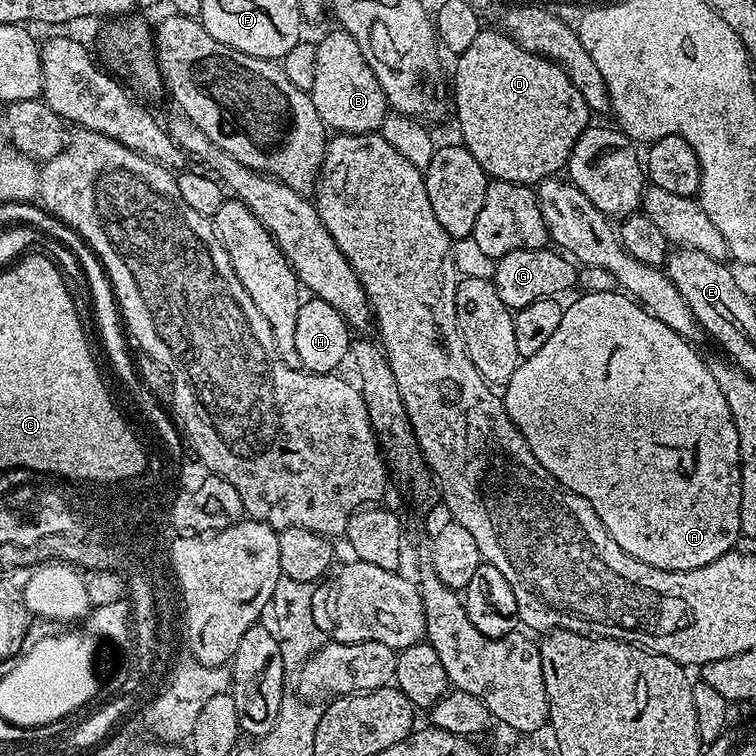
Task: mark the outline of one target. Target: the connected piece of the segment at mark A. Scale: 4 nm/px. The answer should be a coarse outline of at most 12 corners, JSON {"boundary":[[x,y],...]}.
{"boundary":[[577,295],[503,385],[534,458],[636,560],[741,537],[708,360]]}

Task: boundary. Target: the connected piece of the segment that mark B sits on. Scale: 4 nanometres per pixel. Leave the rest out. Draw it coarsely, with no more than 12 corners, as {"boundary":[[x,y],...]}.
{"boundary":[[358,42],[316,44],[314,110],[336,134],[375,132],[390,109]]}

